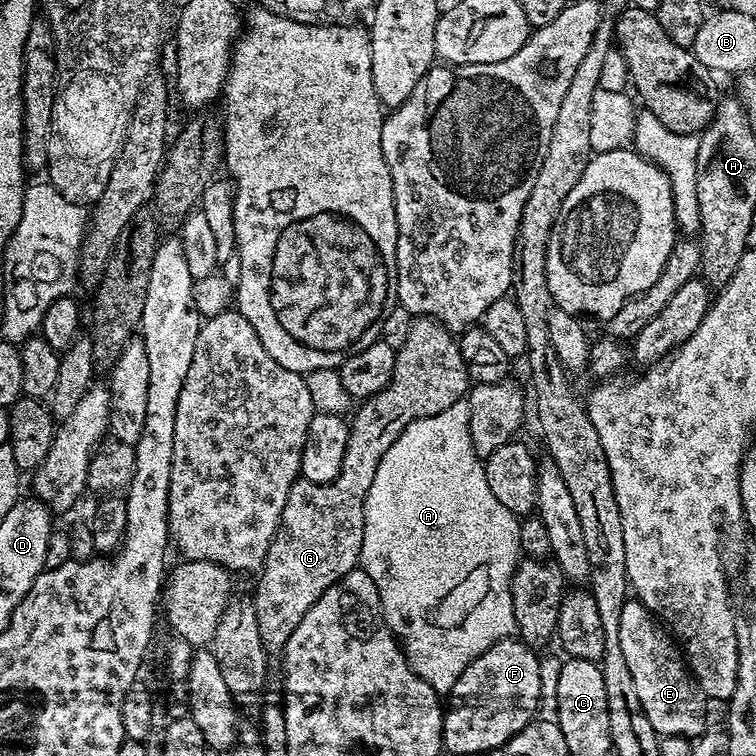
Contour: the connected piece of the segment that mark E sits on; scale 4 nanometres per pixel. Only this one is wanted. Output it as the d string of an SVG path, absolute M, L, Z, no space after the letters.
M629 598L622 606L618 642L622 642L622 655L626 658L626 666L630 666L630 675L634 677L634 686L638 689L642 710L646 710L646 718L650 718L650 726L654 726L660 736L703 736L709 701L688 671L677 641L640 600Z

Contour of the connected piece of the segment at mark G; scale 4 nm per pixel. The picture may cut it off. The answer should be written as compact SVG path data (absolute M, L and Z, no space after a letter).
M413 316L410 322L410 334L406 334L406 342L402 342L402 346L396 349L394 374L390 378L390 382L378 394L374 394L370 399L363 401L357 407L360 409L357 410L356 417L351 417L346 458L342 460L342 470L338 479L329 484L319 484L318 482L310 482L301 478L294 482L294 486L290 486L290 494L286 498L286 506L282 510L280 526L276 529L276 537L272 539L272 545L266 554L266 562L259 573L258 579L260 581L256 584L256 596L254 595L256 613L258 614L258 634L262 634L262 646L269 654L283 653L290 634L294 634L294 626L298 626L298 622L302 622L302 618L306 618L306 610L310 610L310 606L314 606L314 602L318 602L318 598L322 598L322 594L326 594L326 590L330 590L330 586L334 586L334 582L338 582L346 574L350 574L350 570L354 570L360 564L360 551L362 550L362 538L364 537L364 507L366 506L366 498L368 497L370 486L374 482L374 474L378 474L378 462L382 462L386 450L390 450L390 446L394 446L394 442L400 437L402 430L406 430L406 426L410 426L410 422L420 420L423 416L442 414L442 410L450 410L450 406L454 406L467 397L470 379L467 364L462 358L462 350L459 349L459 344L459 339L445 324L440 324L429 316Z

